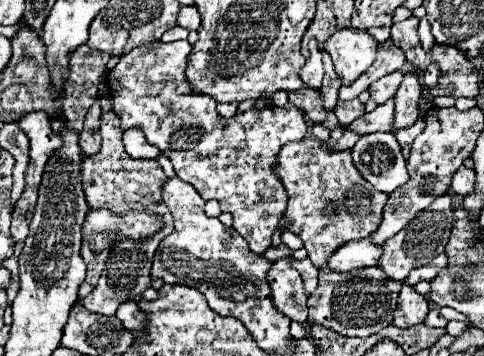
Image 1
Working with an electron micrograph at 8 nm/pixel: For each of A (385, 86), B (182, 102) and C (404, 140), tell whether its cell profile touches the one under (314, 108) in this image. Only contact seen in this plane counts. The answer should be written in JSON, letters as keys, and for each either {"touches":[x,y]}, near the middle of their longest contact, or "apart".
{"A":"apart","B":{"touches":[301,111]},"C":"apart"}

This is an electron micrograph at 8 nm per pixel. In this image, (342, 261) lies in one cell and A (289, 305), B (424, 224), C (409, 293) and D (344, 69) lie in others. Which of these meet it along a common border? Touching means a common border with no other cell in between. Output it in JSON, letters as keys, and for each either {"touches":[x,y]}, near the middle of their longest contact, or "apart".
{"A":"apart","B":{"touches":[380,255]},"C":"apart","D":"apart"}

